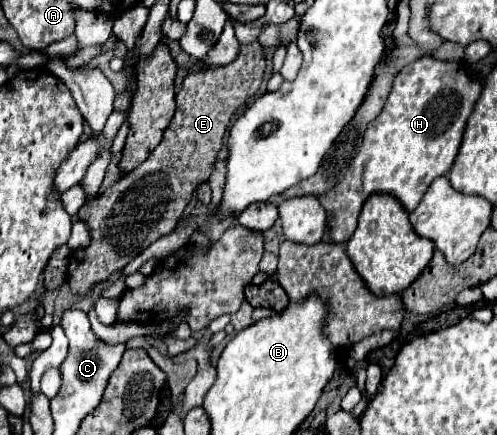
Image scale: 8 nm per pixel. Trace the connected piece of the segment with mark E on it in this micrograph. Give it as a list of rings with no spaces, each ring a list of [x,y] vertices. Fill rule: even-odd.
[[[256,41],[242,45],[232,63],[188,75],[184,79],[182,89],[176,93],[174,119],[164,131],[160,145],[142,165],[120,177],[90,203],[88,225],[94,241],[88,249],[84,249],[84,257],[70,257],[68,285],[72,293],[88,293],[98,281],[108,279],[114,271],[122,271],[122,267],[126,267],[136,253],[146,249],[158,237],[176,229],[176,223],[182,217],[192,193],[210,177],[212,163],[222,147],[228,123],[232,121],[234,113],[246,105],[246,99],[258,91],[264,69],[264,47]]]

